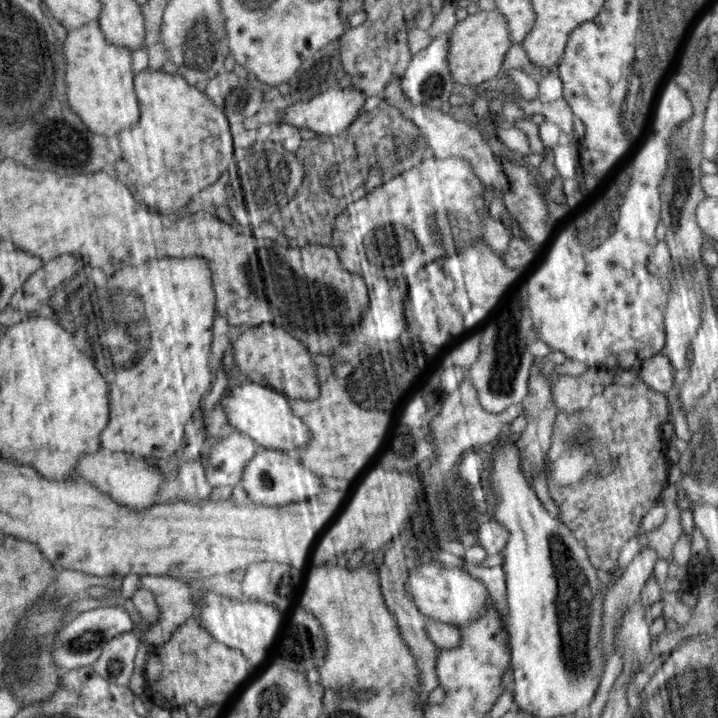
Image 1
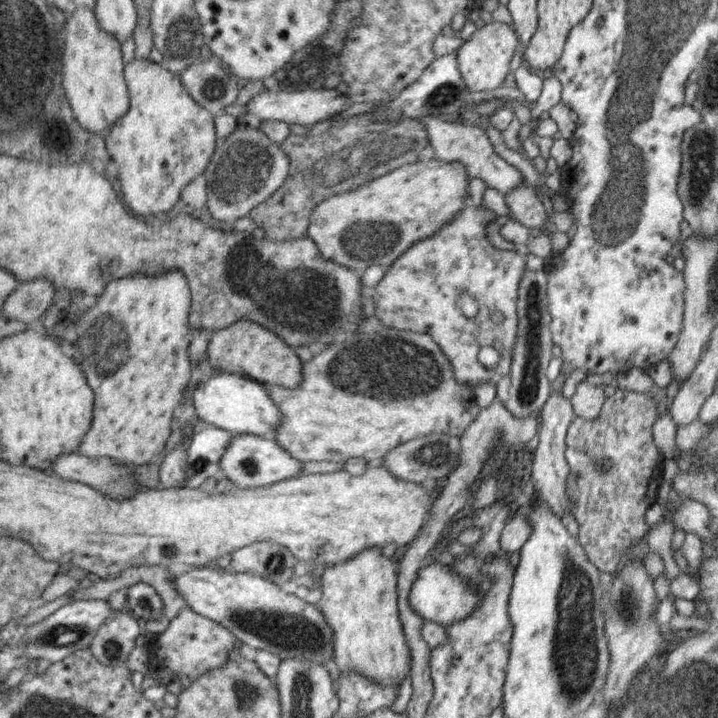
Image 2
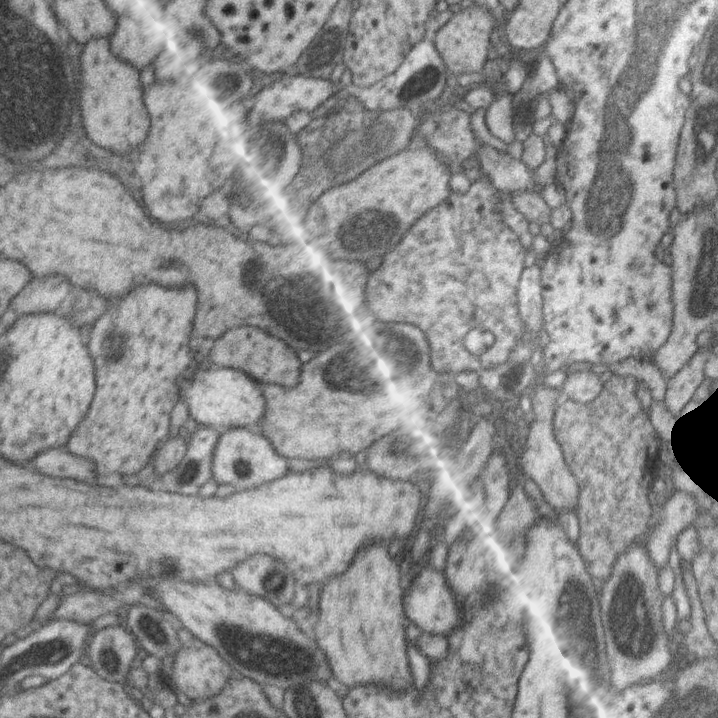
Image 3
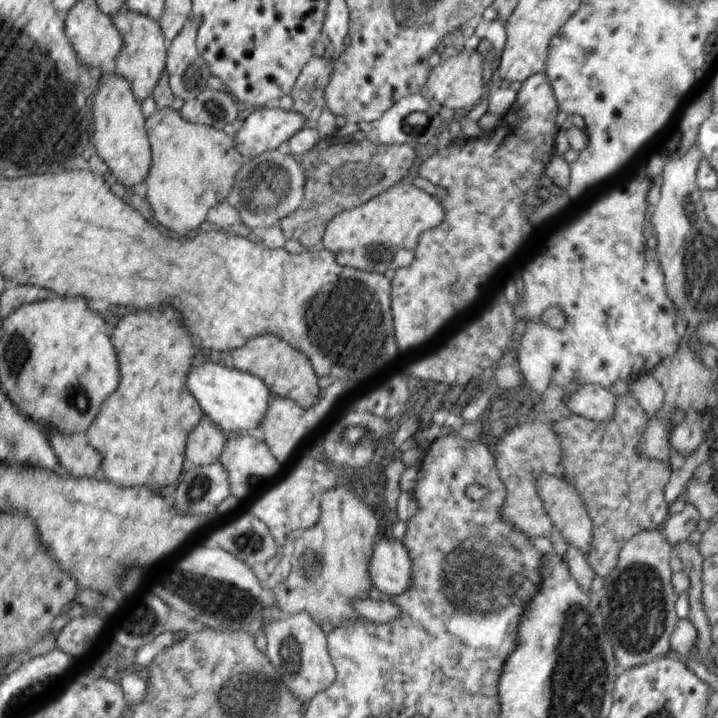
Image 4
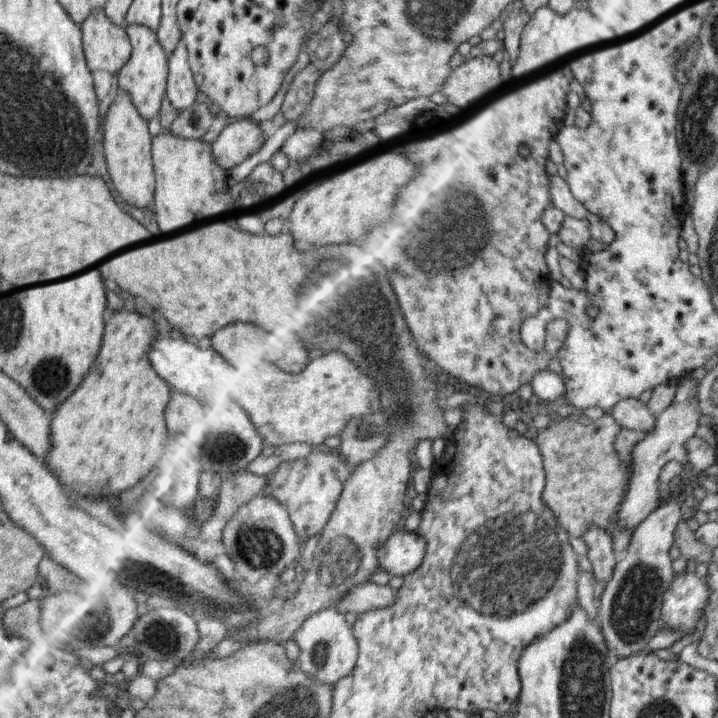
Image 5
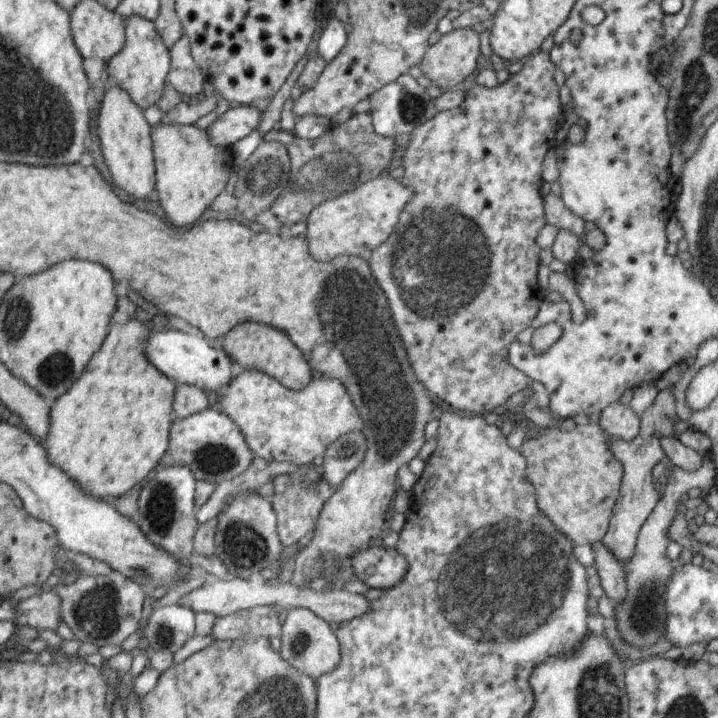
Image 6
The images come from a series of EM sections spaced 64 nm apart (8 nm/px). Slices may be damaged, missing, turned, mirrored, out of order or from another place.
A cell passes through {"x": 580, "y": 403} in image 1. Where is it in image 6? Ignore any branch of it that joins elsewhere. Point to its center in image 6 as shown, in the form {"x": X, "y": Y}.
{"x": 619, "y": 421}

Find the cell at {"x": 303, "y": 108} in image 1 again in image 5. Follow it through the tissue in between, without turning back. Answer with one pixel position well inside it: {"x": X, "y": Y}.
{"x": 240, "y": 139}

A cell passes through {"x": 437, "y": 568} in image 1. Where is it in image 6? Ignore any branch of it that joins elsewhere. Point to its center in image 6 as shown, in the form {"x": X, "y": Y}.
{"x": 378, "y": 567}

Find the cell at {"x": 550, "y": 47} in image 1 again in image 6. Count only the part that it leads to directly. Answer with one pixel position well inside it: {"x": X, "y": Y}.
{"x": 531, "y": 14}

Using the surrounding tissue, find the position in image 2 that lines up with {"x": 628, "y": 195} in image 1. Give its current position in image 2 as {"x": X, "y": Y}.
{"x": 649, "y": 199}

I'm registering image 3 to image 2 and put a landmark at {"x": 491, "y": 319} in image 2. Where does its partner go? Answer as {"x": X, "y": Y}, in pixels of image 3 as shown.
{"x": 484, "y": 307}

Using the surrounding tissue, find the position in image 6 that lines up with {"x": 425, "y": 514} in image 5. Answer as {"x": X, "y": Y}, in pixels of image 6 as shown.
{"x": 410, "y": 533}

